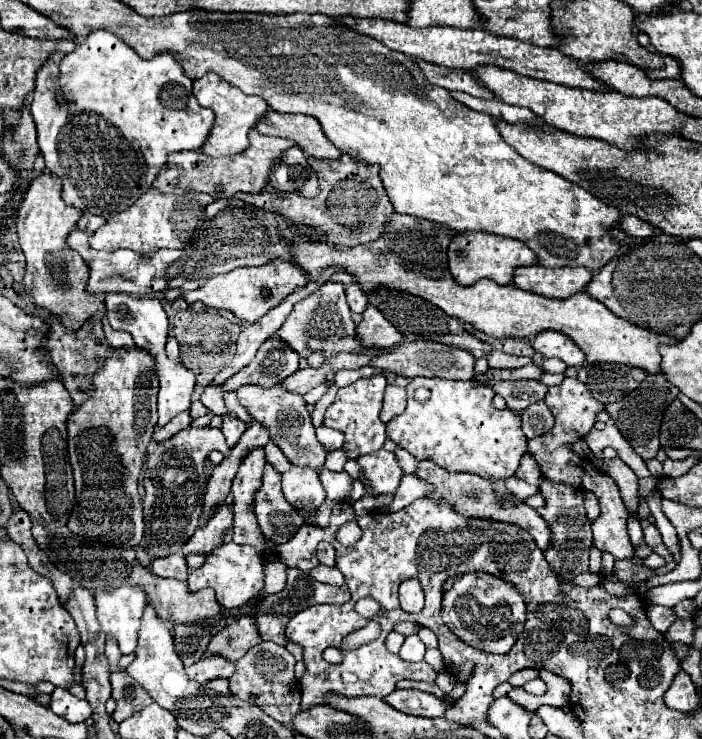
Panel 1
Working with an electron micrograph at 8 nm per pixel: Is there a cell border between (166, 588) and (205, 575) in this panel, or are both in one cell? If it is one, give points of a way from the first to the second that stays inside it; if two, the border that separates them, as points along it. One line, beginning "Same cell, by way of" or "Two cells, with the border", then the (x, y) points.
Two cells, with the border (186, 581), (188, 588), (192, 592), (204, 589), (205, 587), (215, 590), (216, 598), (224, 611)

